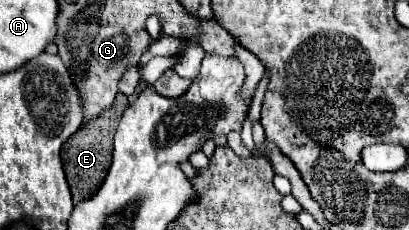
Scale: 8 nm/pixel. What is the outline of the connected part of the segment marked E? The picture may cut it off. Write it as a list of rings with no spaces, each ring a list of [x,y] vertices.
[[[118,94],[112,108],[102,112],[98,118],[84,122],[76,134],[72,134],[64,146],[62,146],[62,162],[64,162],[64,172],[68,178],[68,186],[74,198],[74,204],[78,204],[80,200],[92,196],[100,184],[104,182],[104,176],[108,172],[110,160],[112,160],[112,138],[116,132],[116,124],[120,120],[120,116],[124,114],[124,110],[128,108],[128,98],[124,94]]]

